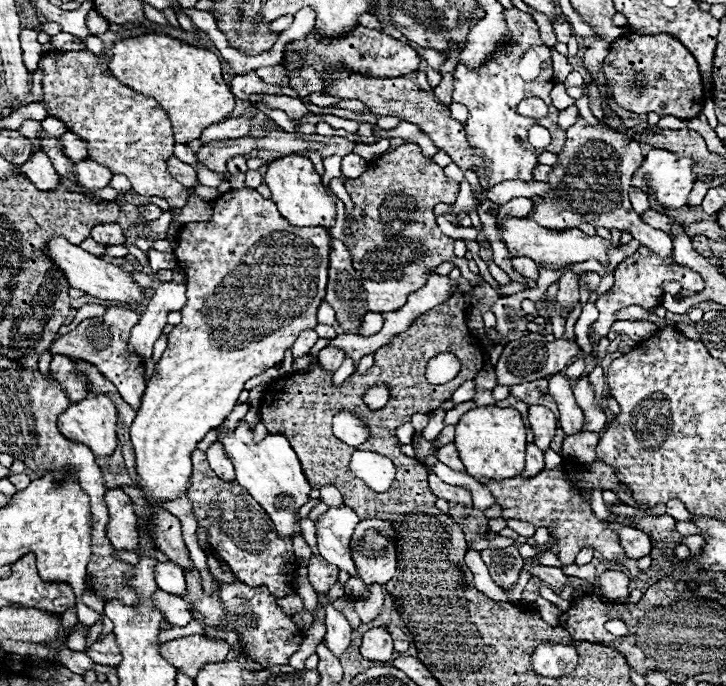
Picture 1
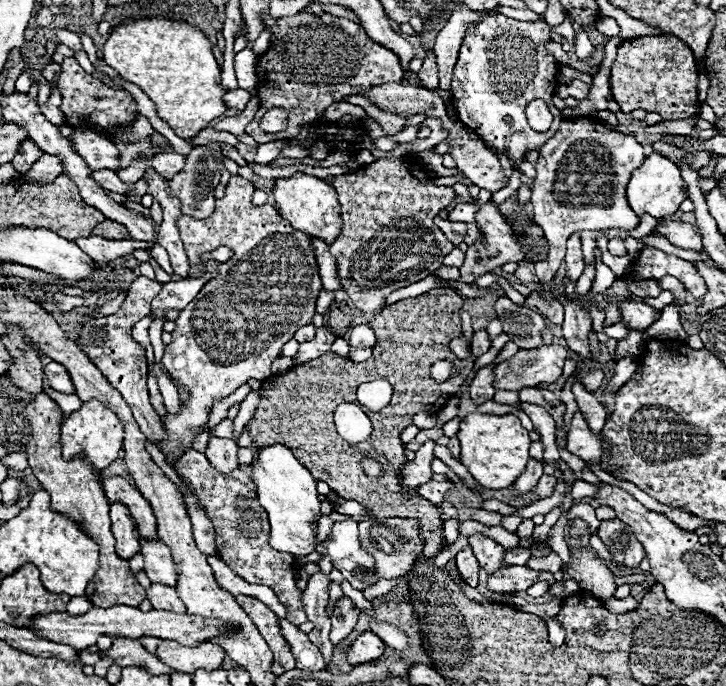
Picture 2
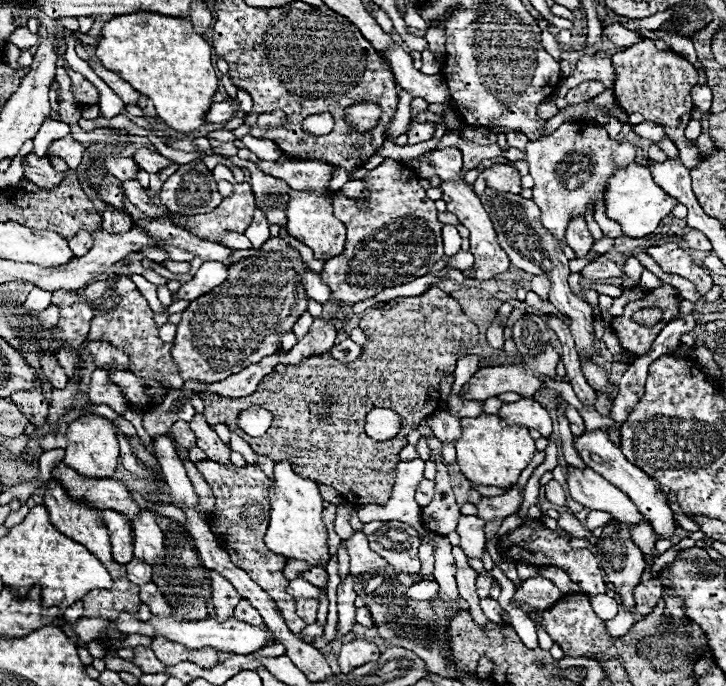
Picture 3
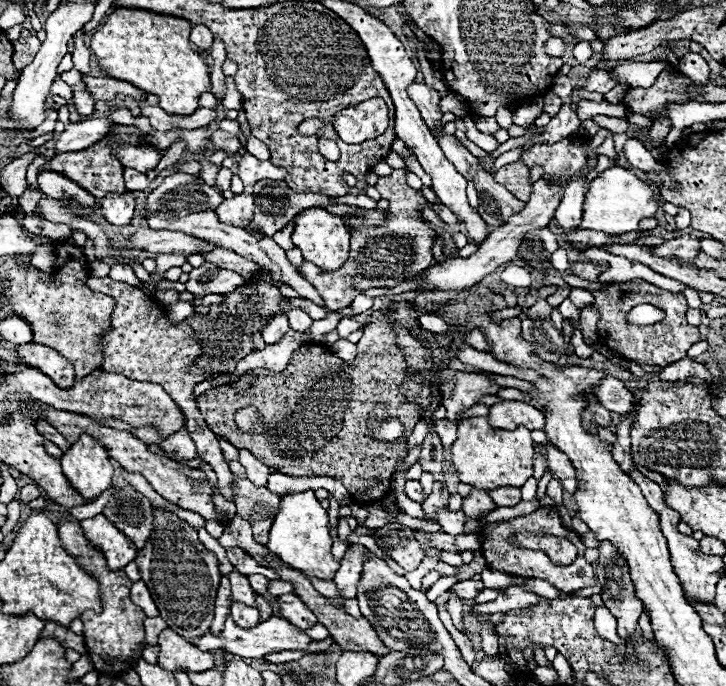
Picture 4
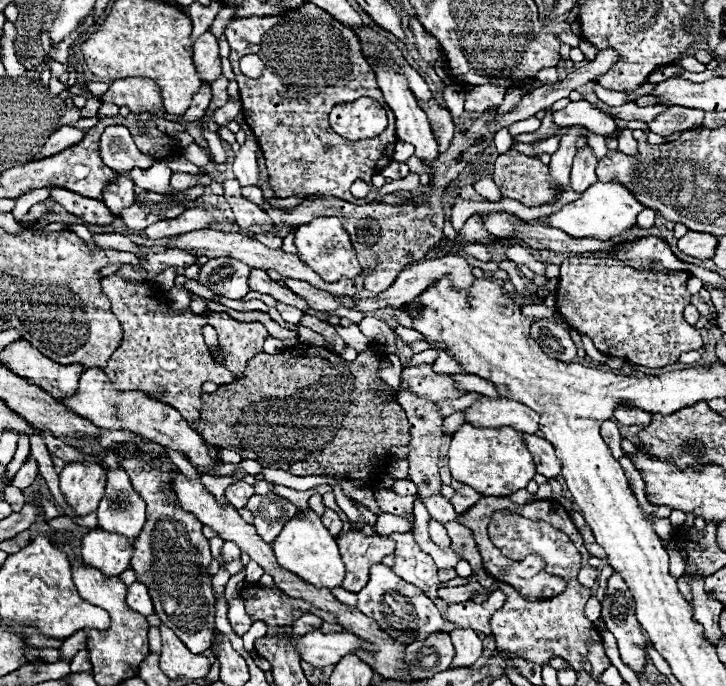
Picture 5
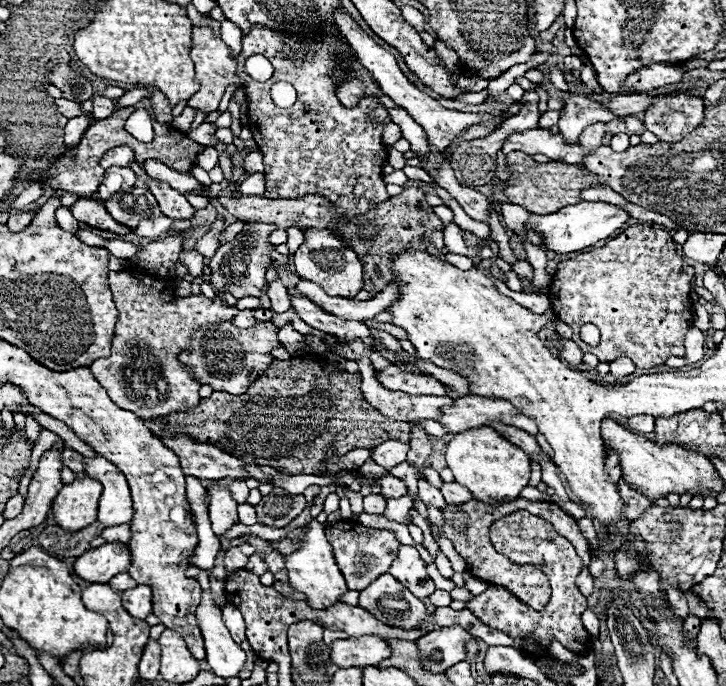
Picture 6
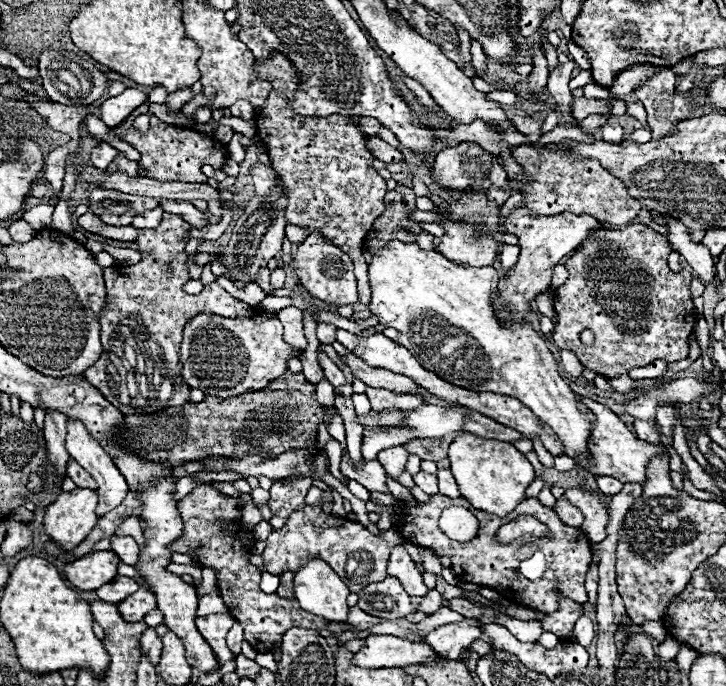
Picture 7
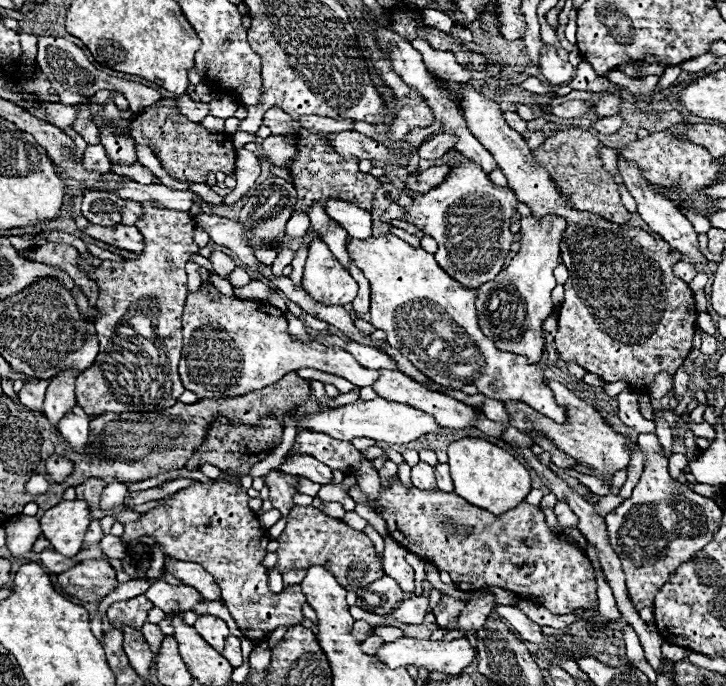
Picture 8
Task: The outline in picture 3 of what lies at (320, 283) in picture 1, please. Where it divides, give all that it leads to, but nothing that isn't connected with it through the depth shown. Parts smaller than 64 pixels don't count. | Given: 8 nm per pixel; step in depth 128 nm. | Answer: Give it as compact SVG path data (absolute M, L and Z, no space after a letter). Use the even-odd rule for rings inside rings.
M248 182L234 184L234 194L230 198L222 198L220 206L216 206L210 214L198 216L176 216L176 224L186 228L194 236L210 242L220 242L226 232L246 232L252 224L252 187ZM274 236L254 252L254 256L246 256L238 264L232 264L228 268L228 278L226 282L222 282L222 286L216 286L208 294L198 296L182 312L182 322L178 324L174 338L172 358L178 366L178 374L184 380L198 380L208 384L220 382L252 364L258 364L262 358L274 354L280 348L280 334L292 332L294 322L306 312L308 300L302 284L302 274L306 272L306 268L298 250L286 246L286 240L282 236Z

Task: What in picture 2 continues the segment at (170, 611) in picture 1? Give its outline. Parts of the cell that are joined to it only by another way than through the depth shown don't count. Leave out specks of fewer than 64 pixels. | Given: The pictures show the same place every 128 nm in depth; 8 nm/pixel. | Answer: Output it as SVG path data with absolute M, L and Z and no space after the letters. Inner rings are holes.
M152 584L150 590L146 592L146 598L150 600L154 610L186 610L174 586Z

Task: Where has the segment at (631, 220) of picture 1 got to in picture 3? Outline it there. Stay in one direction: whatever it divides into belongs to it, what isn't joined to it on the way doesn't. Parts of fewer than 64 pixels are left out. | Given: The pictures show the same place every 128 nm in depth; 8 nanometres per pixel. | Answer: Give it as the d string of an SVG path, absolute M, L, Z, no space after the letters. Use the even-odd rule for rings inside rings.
M564 122L560 128L556 128L552 134L548 136L542 136L540 140L536 142L528 142L526 146L526 152L520 152L518 148L510 148L504 152L504 156L510 160L510 162L516 162L516 160L526 160L530 164L530 176L534 178L534 196L532 200L536 202L536 206L540 208L540 220L544 224L544 228L548 228L554 238L558 240L558 244L562 246L562 252L569 260L576 259L574 251L566 246L566 226L576 218L576 216L584 216L588 208L594 208L602 202L604 206L604 198L606 198L606 180L612 178L614 170L622 168L622 166L630 166L634 164L634 158L638 154L638 148L630 142L618 142L614 138L608 136L608 132L604 128L598 128L598 126L592 126L592 124L586 124L586 122ZM534 276L530 290L536 292L542 300L546 300L548 298L548 292L550 292L550 280L546 276Z

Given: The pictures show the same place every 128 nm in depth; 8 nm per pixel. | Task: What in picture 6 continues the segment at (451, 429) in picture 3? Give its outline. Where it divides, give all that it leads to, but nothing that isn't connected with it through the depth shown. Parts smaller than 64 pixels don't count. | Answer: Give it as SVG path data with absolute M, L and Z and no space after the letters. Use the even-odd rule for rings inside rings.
M390 366L384 372L376 372L376 376L390 390L400 390L406 394L446 396L446 386L430 374L414 374L414 372L402 370L398 366Z

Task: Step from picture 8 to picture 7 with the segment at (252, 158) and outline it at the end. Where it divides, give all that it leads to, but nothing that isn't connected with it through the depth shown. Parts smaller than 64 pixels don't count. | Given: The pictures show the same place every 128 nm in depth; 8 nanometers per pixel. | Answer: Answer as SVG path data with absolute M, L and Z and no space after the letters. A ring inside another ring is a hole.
M224 208L224 216L222 216L220 222L216 222L216 224L206 224L206 226L202 228L190 228L190 230L186 232L186 240L190 240L190 238L198 238L198 240L218 240L220 234L228 228L230 220L232 220L232 212L230 212L228 208Z

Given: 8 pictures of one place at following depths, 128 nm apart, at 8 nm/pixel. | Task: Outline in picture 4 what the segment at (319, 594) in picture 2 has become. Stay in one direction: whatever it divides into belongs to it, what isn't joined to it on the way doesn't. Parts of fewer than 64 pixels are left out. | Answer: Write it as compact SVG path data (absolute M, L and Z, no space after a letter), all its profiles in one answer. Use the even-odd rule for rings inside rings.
M296 594L280 596L280 606L282 606L282 616L300 628L310 628L318 622L312 610Z

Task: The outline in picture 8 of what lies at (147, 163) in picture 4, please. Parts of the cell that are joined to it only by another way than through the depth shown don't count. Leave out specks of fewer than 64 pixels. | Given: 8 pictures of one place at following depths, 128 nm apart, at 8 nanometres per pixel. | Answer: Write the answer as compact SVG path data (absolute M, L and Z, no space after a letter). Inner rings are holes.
M94 144L94 146L86 146L84 150L84 166L88 170L96 170L100 174L110 172L110 160L106 156L106 150L102 144Z

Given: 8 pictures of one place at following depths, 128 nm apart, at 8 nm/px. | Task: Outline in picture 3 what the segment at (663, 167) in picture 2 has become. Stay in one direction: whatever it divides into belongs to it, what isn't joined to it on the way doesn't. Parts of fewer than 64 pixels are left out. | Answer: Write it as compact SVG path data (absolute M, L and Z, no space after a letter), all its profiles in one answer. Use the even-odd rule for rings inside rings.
M630 164L624 170L616 170L606 188L606 216L622 224L622 232L630 238L642 238L652 234L660 220L670 216L672 208L678 204L676 198L670 198L658 184L652 180L650 164Z

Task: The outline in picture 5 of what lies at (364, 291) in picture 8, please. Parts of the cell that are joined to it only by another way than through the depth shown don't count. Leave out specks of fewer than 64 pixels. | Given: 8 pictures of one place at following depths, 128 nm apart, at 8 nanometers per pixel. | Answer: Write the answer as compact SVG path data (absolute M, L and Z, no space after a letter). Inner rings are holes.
M310 2L300 10L288 10L278 16L232 18L224 34L232 50L232 70L240 84L244 120L264 150L268 180L276 194L280 198L326 194L353 204L371 203L378 190L370 184L370 178L392 162L396 128L394 114L376 84L376 74L362 56L358 36ZM246 54L258 54L264 62L260 78L248 78L240 72L238 60ZM282 92L290 92L290 102L282 100ZM362 96L382 102L388 114L388 128L380 138L348 142L330 130L328 114L336 104L354 102ZM324 142L332 146L330 152L324 150ZM354 180L364 180L370 186L370 194L363 199L352 196L350 186Z

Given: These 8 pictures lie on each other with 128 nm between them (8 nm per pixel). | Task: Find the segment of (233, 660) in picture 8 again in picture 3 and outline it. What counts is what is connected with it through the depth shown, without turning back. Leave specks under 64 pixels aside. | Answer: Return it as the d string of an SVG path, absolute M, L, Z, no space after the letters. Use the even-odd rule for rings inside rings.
M240 600L240 604L234 610L234 618L242 620L242 622L250 622L254 626L264 626L264 620L258 614L258 610L254 610L254 606L250 606L250 602L246 602L246 600Z

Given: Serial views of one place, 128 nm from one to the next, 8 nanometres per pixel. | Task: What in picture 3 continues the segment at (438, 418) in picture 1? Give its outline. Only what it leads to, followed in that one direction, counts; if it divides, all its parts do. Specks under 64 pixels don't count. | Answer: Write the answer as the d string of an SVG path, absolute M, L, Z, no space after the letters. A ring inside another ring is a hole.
M414 458L410 462L398 462L396 468L396 484L392 490L392 498L386 504L365 504L358 507L360 521L365 524L372 521L399 520L416 526L422 541L431 535L421 522L422 508L418 506L414 494L418 482L424 480L424 460Z

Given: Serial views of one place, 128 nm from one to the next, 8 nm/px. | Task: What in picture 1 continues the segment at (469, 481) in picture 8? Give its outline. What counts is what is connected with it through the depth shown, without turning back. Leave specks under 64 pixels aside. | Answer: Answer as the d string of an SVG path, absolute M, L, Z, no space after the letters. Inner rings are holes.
M478 406L466 412L456 424L456 450L466 466L466 472L476 480L506 480L514 478L524 470L524 450L526 450L526 426L522 416L514 408L498 406Z

